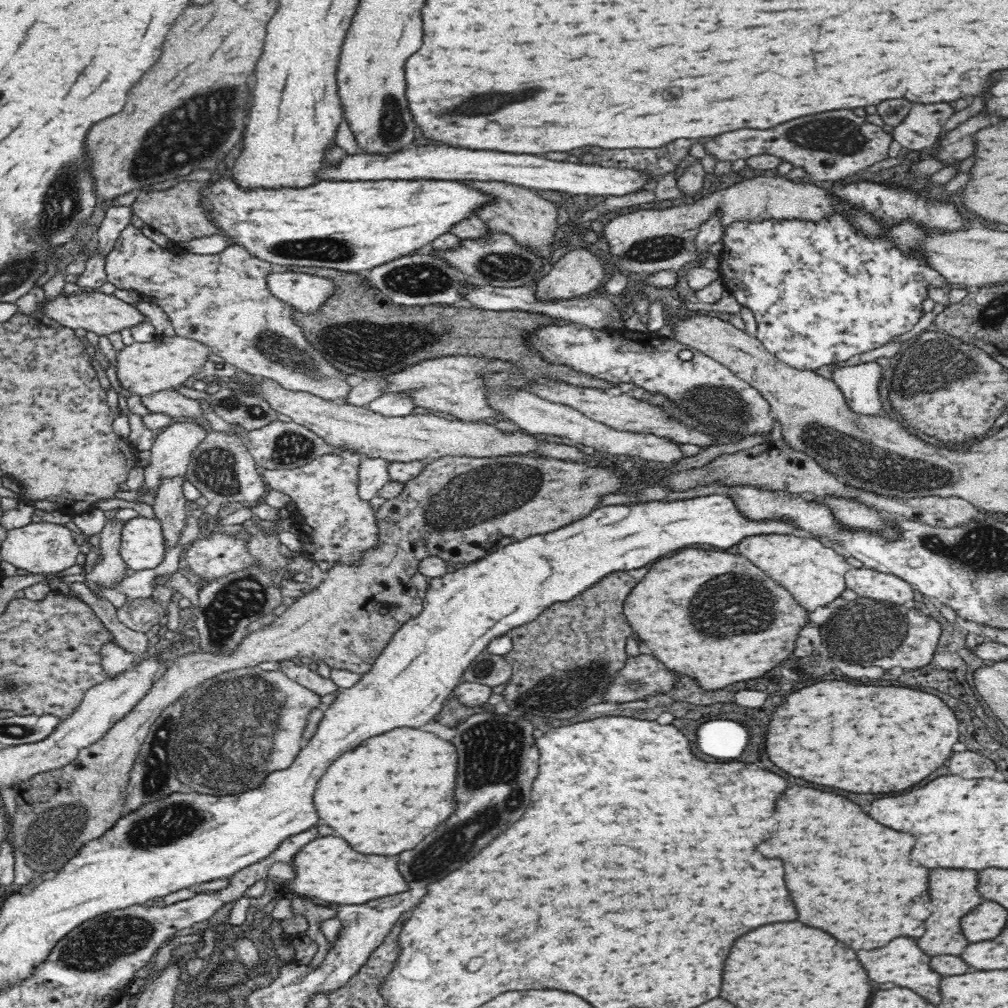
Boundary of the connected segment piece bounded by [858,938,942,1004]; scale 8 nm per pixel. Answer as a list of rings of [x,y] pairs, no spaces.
[[[896,938],[896,940],[892,940],[888,946],[884,946],[880,950],[860,950],[858,960],[866,968],[870,980],[874,980],[878,984],[880,982],[894,982],[898,986],[914,990],[922,998],[930,1000],[932,1004],[940,1004],[940,978],[942,976],[936,974],[930,968],[930,956],[920,952],[914,938]]]

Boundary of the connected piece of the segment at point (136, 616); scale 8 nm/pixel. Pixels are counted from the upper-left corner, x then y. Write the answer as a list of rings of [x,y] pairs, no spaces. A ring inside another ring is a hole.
[[[149,598],[142,600],[129,599],[128,602],[118,609],[118,618],[132,630],[138,630],[138,623],[152,619],[154,623],[166,614],[165,604],[154,603]]]

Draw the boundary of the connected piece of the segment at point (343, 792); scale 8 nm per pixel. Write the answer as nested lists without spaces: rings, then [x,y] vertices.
[[[395,728],[364,740],[353,751],[332,762],[316,788],[316,810],[326,826],[334,828],[356,852],[392,856],[412,850],[456,810],[456,748],[436,734],[415,728]]]

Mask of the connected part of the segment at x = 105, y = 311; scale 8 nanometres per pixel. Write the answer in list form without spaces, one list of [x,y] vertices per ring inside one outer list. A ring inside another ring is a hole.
[[[78,290],[69,295],[60,295],[52,300],[46,299],[41,306],[41,311],[48,318],[62,324],[70,330],[84,329],[98,336],[108,336],[114,332],[120,333],[125,328],[136,328],[138,324],[144,324],[146,317],[140,314],[132,304],[126,303],[114,295],[106,295],[102,292],[92,291],[87,293]]]

